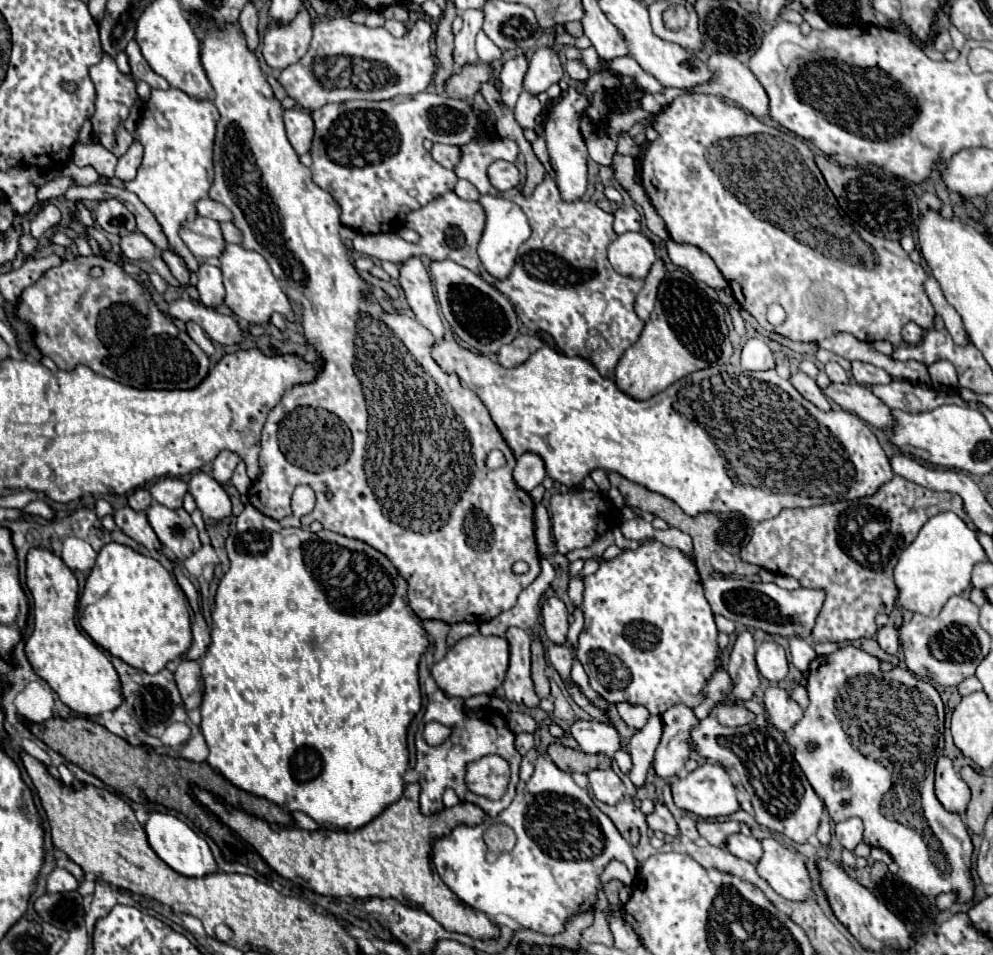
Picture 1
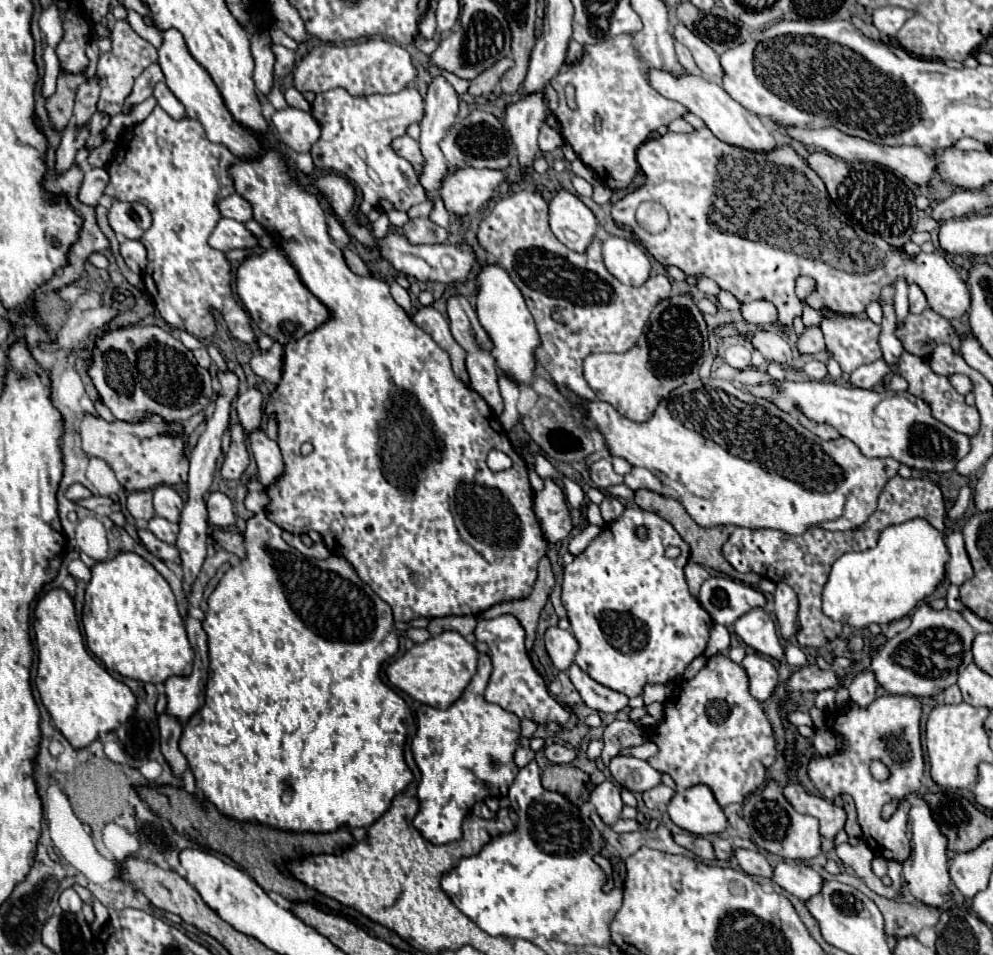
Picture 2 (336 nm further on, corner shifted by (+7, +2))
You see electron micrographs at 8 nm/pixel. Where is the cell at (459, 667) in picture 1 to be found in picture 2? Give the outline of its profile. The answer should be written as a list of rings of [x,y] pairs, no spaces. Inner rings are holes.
[[[445,631],[441,635],[429,637],[425,643],[413,645],[403,657],[395,659],[387,669],[385,675],[391,685],[399,687],[413,699],[437,707],[447,709],[457,697],[461,697],[465,685],[469,685],[473,673],[477,671],[477,649],[467,643],[457,631]]]

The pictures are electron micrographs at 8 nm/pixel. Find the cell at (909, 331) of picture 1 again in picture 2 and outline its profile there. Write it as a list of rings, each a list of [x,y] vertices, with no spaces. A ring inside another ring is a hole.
[[[909,285],[909,311],[911,313],[921,313],[927,307],[927,299],[923,291],[917,285]]]

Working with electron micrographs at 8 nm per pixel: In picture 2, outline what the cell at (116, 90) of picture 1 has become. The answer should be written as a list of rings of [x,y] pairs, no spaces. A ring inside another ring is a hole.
[[[115,21],[111,29],[111,45],[113,45],[111,51],[103,53],[97,65],[97,77],[101,85],[101,97],[99,97],[97,109],[109,115],[117,115],[123,111],[123,105],[131,93],[133,81],[143,73],[143,69],[147,69],[151,63],[157,61],[157,49],[145,39],[141,39],[127,21]]]

